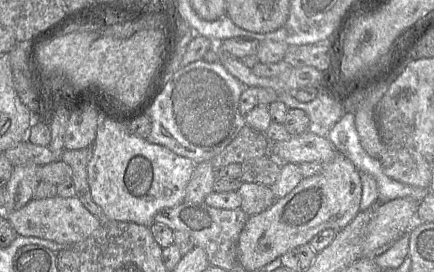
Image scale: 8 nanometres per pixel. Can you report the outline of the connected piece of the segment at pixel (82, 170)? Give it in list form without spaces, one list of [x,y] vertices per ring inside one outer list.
[[[93,146],[79,150],[64,150],[61,160],[70,166],[72,181],[75,186],[76,197],[83,206],[100,222],[105,223],[108,219],[92,199],[91,190],[87,179],[87,165],[92,158]]]

